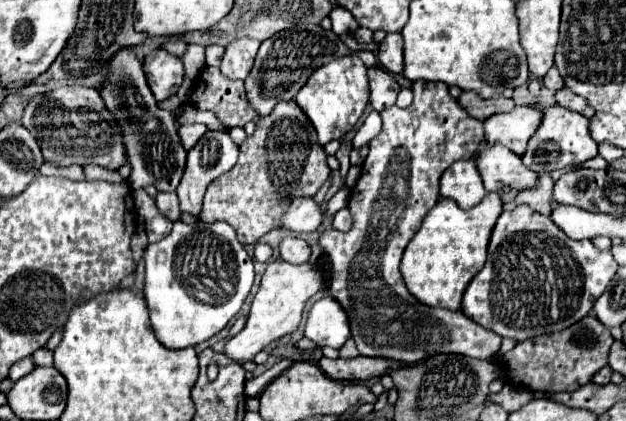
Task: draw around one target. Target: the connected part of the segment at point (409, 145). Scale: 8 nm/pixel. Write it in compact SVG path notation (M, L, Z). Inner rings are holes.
M415 81L411 89L415 93L415 99L407 109L393 105L381 111L383 129L369 143L369 155L347 203L353 217L353 227L347 233L327 229L319 237L319 245L323 247L331 265L329 291L349 317L351 337L355 339L359 355L395 359L405 365L413 365L435 353L459 353L473 359L489 359L499 351L501 345L501 337L497 333L473 323L461 311L449 311L419 303L409 293L399 271L407 243L421 227L427 211L439 201L439 177L451 163L459 159L471 159L479 151L479 143L483 141L483 123L467 115L467 111L449 95L445 83Z

